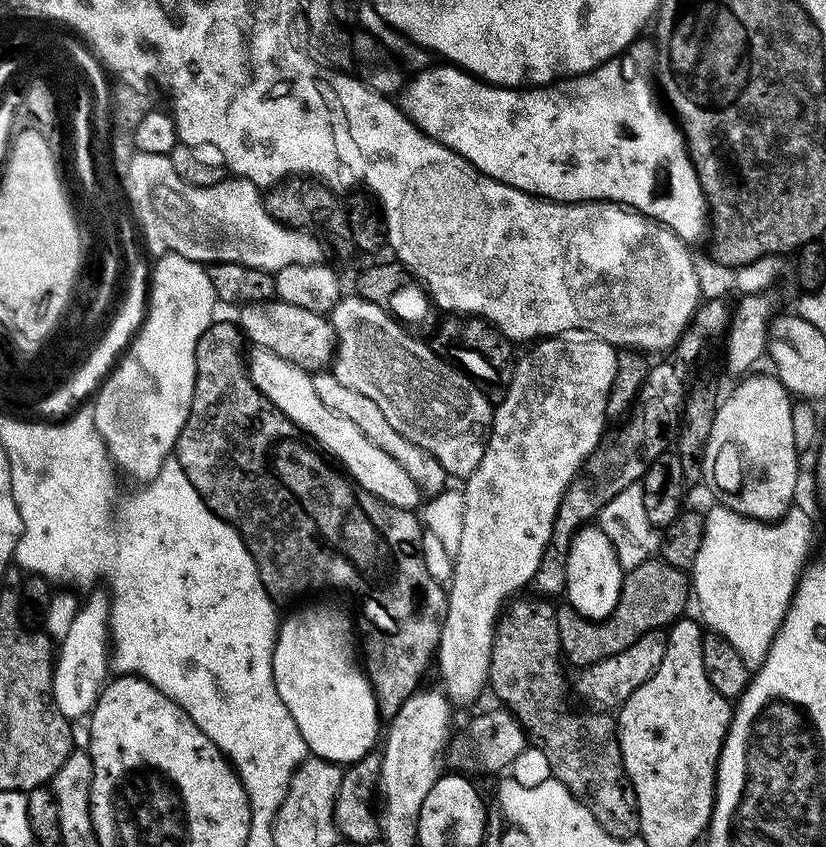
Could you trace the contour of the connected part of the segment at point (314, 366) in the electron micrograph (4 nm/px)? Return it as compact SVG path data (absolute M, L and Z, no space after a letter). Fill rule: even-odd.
M281 300L246 302L237 312L236 322L241 333L249 337L255 347L268 349L309 372L325 367L333 359L335 334L331 321L323 313Z

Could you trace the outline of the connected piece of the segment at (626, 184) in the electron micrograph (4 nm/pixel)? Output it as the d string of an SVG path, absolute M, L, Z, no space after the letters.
M637 38L620 53L618 58L608 60L605 64L600 64L588 72L581 72L579 76L561 78L543 86L501 88L495 84L485 83L480 77L465 72L462 68L432 66L425 71L419 71L407 81L406 91L403 93L405 101L403 100L402 107L408 119L420 131L437 140L438 143L445 144L447 148L454 150L462 158L466 158L479 172L484 172L491 180L508 184L511 188L517 188L523 192L529 192L530 195L539 196L542 200L554 200L562 204L611 202L627 206L647 216L649 220L654 220L657 224L669 228L675 236L681 235L695 239L695 236L698 236L703 228L703 204L700 204L700 193L697 192L692 170L688 167L688 161L684 159L684 152L681 152L680 140L677 139L676 132L673 132L671 124L661 115L660 109L656 107L656 101L653 100L654 87L650 81L654 79L655 65L652 48Z

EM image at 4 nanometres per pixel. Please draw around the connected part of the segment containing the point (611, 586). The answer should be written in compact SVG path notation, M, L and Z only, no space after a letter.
M585 526L576 533L568 551L564 592L567 603L579 616L588 620L605 620L618 606L618 594L622 590L626 572L620 567L610 538L598 526Z

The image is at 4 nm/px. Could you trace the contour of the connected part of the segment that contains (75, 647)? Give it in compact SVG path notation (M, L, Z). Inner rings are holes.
M80 610L66 638L59 641L58 655L52 669L52 693L58 710L69 721L76 722L79 716L87 717L100 697L100 689L110 672L110 620L100 612Z

